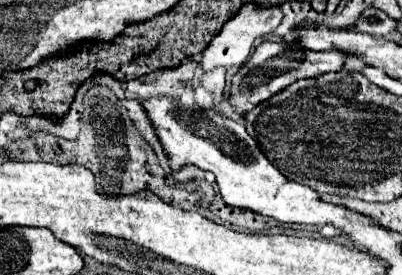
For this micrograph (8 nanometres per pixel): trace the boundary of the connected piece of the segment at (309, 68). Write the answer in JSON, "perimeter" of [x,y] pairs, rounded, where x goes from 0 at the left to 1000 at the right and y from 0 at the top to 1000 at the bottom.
{"perimeter":[[[652,153],[632,182],[632,196],[597,240],[597,255],[577,276],[577,298],[567,320],[567,371],[577,378],[582,407],[607,422],[632,385],[711,327],[736,291],[781,284],[811,262],[851,255],[851,240],[861,233],[871,204],[876,189],[856,189],[856,182],[801,182],[801,189],[756,182],[756,167],[736,153]]]}

